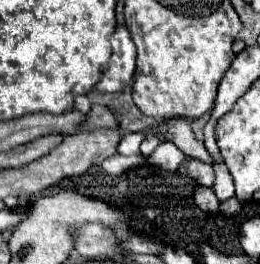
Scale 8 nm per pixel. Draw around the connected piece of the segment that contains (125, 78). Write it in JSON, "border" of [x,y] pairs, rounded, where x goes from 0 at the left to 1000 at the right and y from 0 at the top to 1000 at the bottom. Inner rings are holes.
{"border":[[[454,102],[423,155],[431,155],[423,246],[385,314],[369,322],[369,337],[392,352],[462,352],[508,314],[523,261],[523,186],[485,102]]]}

